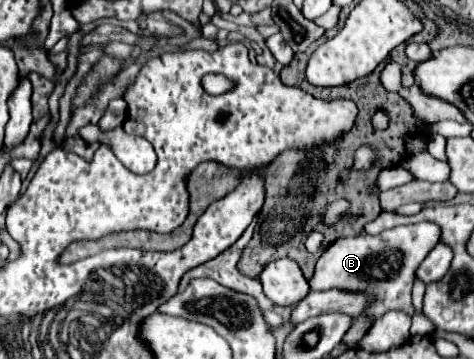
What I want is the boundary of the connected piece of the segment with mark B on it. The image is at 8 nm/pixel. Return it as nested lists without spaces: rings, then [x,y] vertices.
[[[422,221],[406,227],[394,227],[374,237],[362,233],[358,237],[338,239],[320,255],[314,277],[310,279],[310,287],[314,291],[338,287],[338,289],[364,291],[376,295],[376,301],[366,309],[366,313],[374,317],[380,317],[390,309],[400,309],[414,315],[414,307],[410,299],[412,279],[418,265],[440,241],[440,235],[442,233],[436,223]]]

